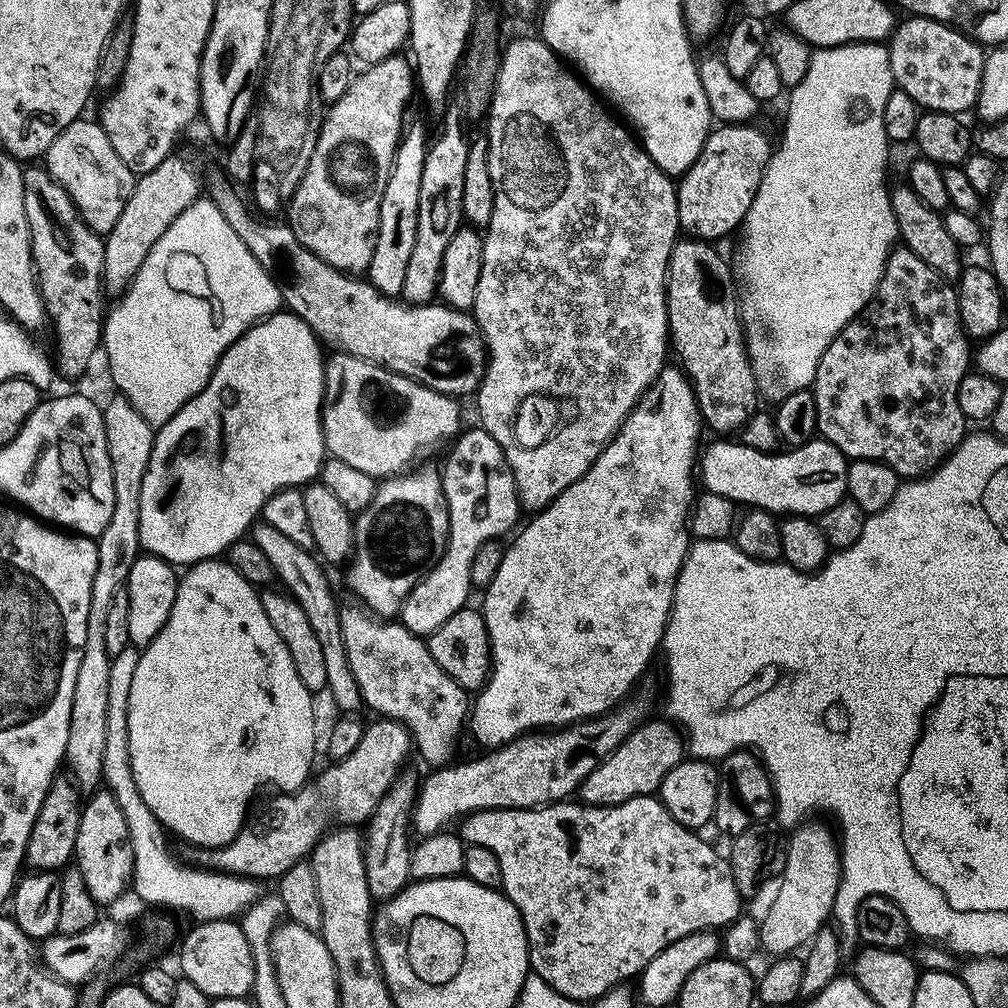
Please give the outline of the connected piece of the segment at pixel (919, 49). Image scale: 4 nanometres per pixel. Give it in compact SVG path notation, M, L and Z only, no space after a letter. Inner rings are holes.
M909 15L904 19L908 20L901 19L897 23L886 44L893 85L910 94L910 98L917 106L929 112L963 114L967 108L968 111L975 109L982 86L985 49L952 25L932 20L929 16Z

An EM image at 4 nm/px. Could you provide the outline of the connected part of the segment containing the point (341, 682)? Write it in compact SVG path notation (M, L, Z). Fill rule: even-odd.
M263 520L253 525L250 532L251 540L258 545L260 550L264 552L270 564L273 566L275 577L282 582L282 585L292 597L296 600L302 610L306 613L306 618L310 620L310 626L314 629L314 634L317 635L318 642L321 643L322 655L325 657L326 678L328 684L328 694L331 694L335 704L346 714L357 713L363 707L363 700L361 698L361 691L358 688L357 679L354 678L353 672L350 670L349 660L346 658L345 643L342 642L341 620L340 620L340 606L336 604L332 588L328 582L328 578L324 571L321 561L309 550L298 546L286 534L279 533L274 526L270 526Z

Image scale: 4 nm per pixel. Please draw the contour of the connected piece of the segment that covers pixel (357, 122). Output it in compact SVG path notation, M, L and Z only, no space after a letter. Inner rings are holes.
M397 54L365 67L364 76L357 75L346 92L327 109L314 154L310 154L310 166L306 166L302 182L286 205L287 223L300 244L340 272L367 273L370 258L374 254L380 221L380 199L396 157L396 147L406 128L404 107L412 96L412 90L414 94L414 68L402 57Z

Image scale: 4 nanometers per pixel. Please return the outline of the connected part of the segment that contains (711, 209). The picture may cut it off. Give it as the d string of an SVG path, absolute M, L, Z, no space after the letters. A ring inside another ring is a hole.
M755 123L720 124L709 131L700 157L676 184L680 227L689 237L717 242L743 225L764 177L774 144Z

